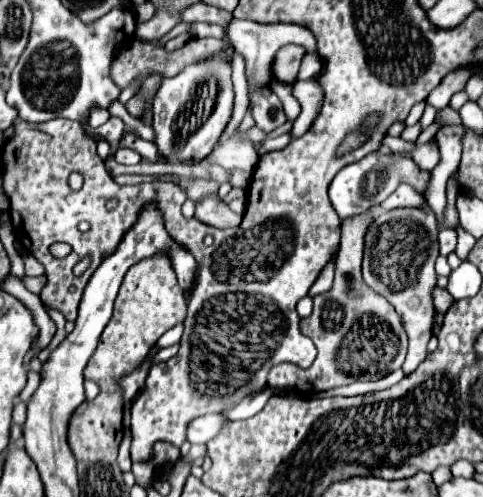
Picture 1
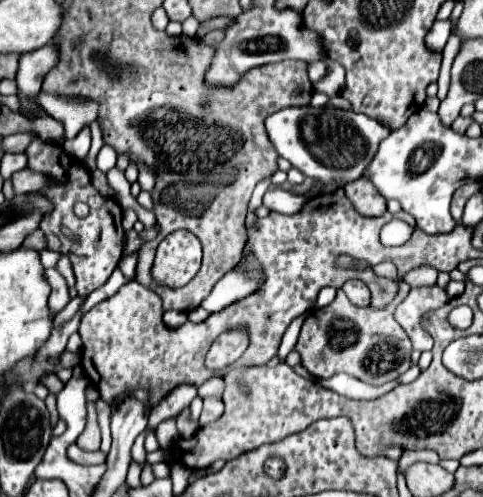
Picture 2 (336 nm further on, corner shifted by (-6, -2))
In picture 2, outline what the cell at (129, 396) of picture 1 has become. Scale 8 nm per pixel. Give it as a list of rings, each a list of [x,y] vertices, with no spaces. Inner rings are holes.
[[[170,310],[170,312],[164,312],[164,324],[168,326],[168,328],[178,328],[180,324],[184,324],[188,318],[186,318],[186,314],[182,314],[182,312],[176,312],[176,310]]]

